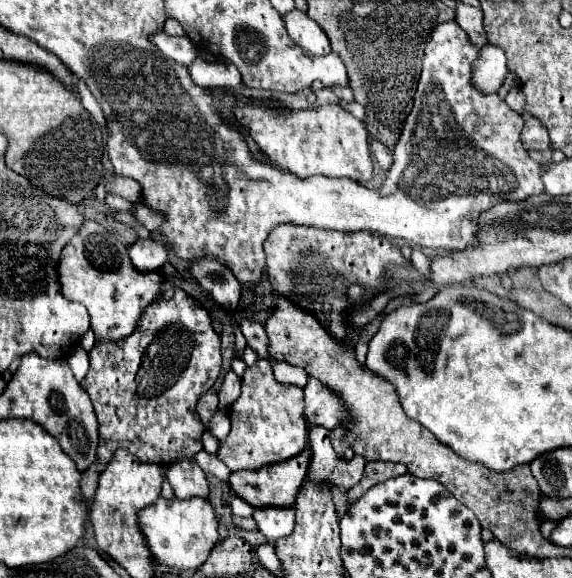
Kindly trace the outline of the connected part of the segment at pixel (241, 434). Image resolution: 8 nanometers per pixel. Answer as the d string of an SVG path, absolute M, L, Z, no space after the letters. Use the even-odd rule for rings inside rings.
M258 358L242 376L242 394L230 406L232 430L220 442L218 458L232 470L256 470L266 464L284 462L306 450L308 424L304 418L304 392L298 386L282 384L274 378L266 358Z

